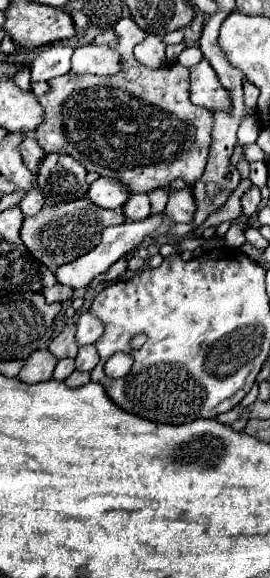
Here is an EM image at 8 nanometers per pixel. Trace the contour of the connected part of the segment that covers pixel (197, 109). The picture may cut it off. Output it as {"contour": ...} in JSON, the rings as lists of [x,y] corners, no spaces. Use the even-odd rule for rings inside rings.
{"contour":[[[132,17],[120,19],[112,29],[116,33],[116,39],[108,47],[120,53],[120,57],[122,57],[122,69],[116,75],[108,75],[108,77],[106,75],[74,75],[74,73],[66,73],[64,77],[56,77],[56,81],[50,81],[52,91],[48,95],[44,95],[44,97],[38,99],[40,105],[44,107],[44,125],[40,125],[40,129],[36,129],[38,145],[46,153],[68,153],[68,155],[72,155],[78,163],[82,163],[86,167],[86,171],[96,171],[98,175],[122,181],[128,187],[130,193],[150,193],[152,189],[168,187],[178,177],[182,177],[188,185],[192,185],[204,173],[204,165],[206,165],[206,159],[208,159],[208,149],[210,149],[210,139],[212,139],[210,137],[210,131],[212,131],[212,113],[208,109],[204,109],[200,105],[194,105],[190,101],[190,93],[186,91],[186,87],[188,87],[188,69],[186,67],[166,65],[162,69],[148,69],[148,67],[144,67],[142,63],[136,61],[134,47],[146,39],[146,33],[136,25],[136,21]]]}

